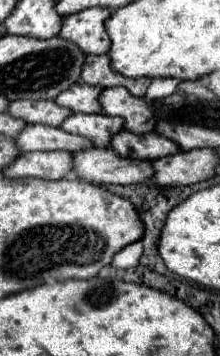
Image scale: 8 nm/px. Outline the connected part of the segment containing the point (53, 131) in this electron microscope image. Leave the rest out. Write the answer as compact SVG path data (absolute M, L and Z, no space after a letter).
M28 125L16 137L18 149L24 151L78 151L76 147L94 147L92 141L80 135L70 135L60 127L50 125Z

